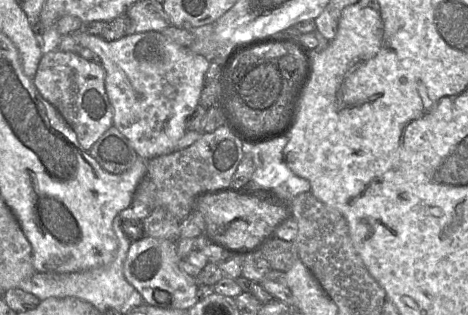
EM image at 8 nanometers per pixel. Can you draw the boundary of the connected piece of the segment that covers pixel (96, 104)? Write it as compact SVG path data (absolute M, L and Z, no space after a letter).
M56 49L42 55L33 77L33 84L41 96L61 114L86 151L113 126L113 108L106 93L105 76L101 63Z

